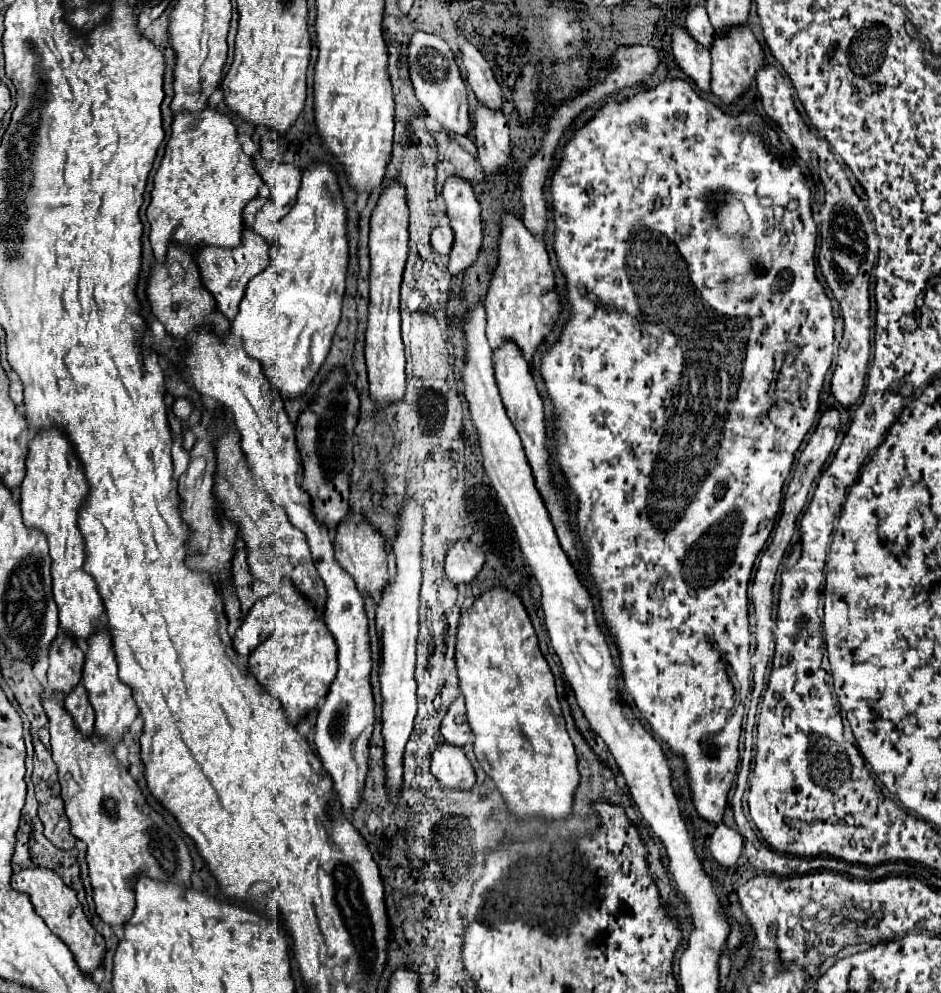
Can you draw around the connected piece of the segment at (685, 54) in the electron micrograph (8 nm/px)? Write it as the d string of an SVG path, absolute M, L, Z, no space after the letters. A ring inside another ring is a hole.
M686 29L672 31L672 53L680 69L704 93L710 91L710 51L696 43Z

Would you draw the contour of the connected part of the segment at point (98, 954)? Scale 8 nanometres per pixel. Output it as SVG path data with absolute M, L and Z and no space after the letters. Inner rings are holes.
M42 867L20 869L18 873L12 875L12 887L16 891L22 891L22 893L30 895L30 901L32 901L36 913L44 919L44 923L50 927L50 931L68 945L68 949L74 953L74 959L76 959L78 967L86 975L90 975L96 967L102 965L104 951L106 951L102 935L98 935L92 929L92 925L88 923L88 919L84 917L84 913L78 905L76 893L68 885L64 885L64 881L54 871L42 869Z

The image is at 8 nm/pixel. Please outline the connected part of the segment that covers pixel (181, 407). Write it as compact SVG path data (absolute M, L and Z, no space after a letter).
M180 397L180 399L174 401L174 415L180 417L180 419L188 419L190 413L192 413L192 409L194 409L194 405L188 399L184 399L184 397Z

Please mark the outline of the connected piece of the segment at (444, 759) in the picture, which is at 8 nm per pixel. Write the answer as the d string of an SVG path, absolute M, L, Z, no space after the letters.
M442 743L432 753L432 775L446 787L470 789L476 781L474 769L460 747Z

